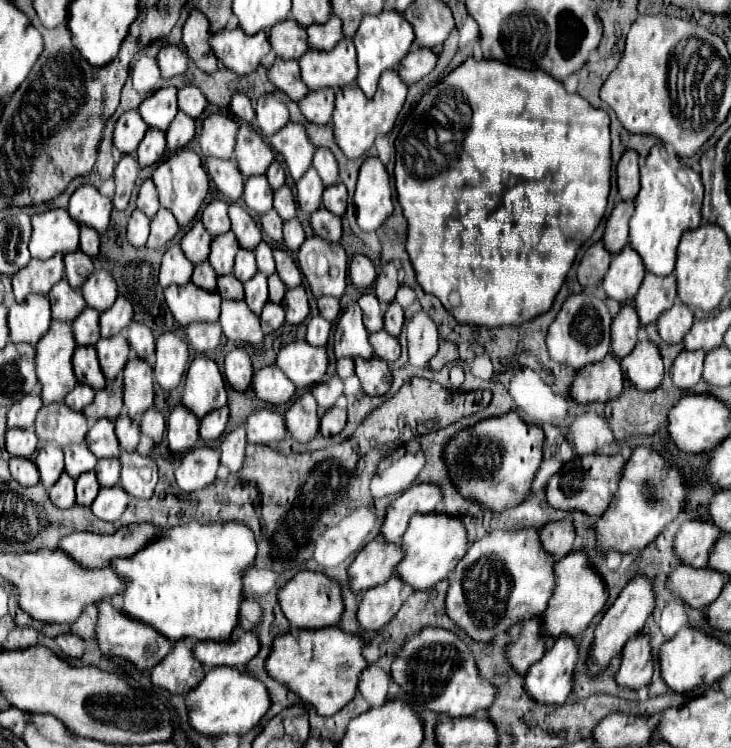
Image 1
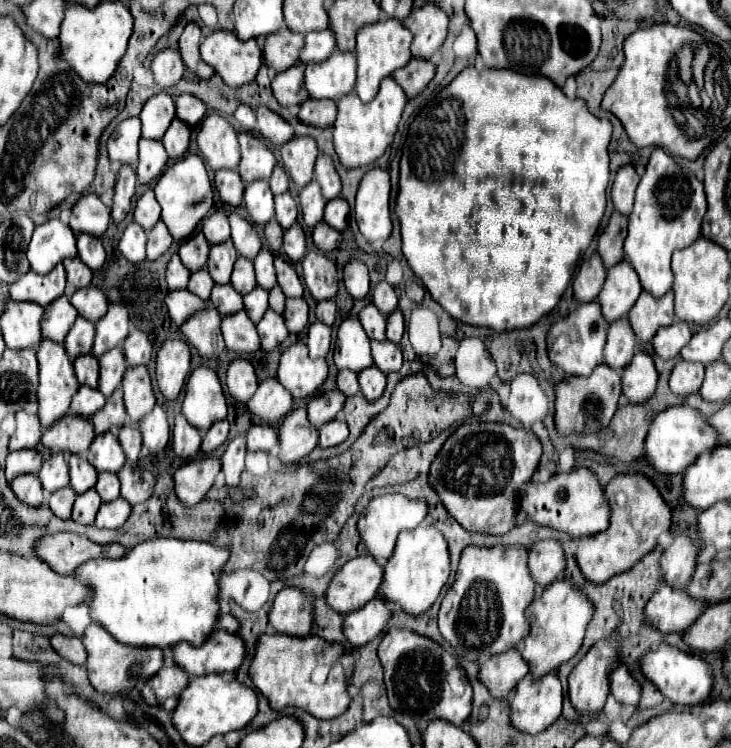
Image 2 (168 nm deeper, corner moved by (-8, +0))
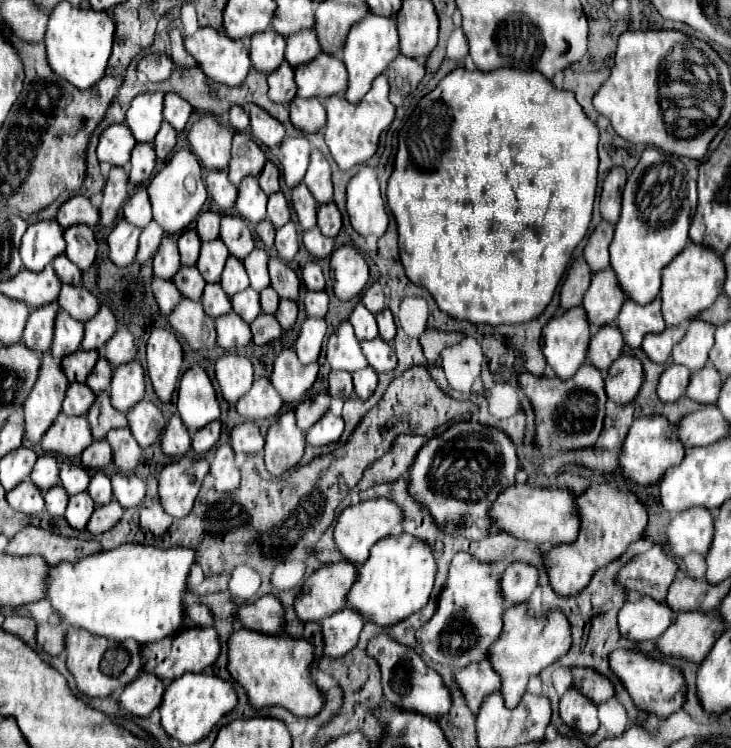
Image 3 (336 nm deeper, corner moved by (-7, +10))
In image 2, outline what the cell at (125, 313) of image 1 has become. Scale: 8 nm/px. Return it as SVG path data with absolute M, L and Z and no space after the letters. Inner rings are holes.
M109 305L107 313L101 321L97 321L95 327L95 341L91 355L101 357L105 351L119 347L125 341L125 335L129 333L129 313L123 305Z

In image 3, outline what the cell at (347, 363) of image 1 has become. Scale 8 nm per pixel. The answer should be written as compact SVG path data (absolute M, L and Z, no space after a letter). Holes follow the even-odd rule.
M332 371L328 377L328 391L332 397L340 397L340 399L348 399L354 393L354 383L352 383L352 375L348 371Z

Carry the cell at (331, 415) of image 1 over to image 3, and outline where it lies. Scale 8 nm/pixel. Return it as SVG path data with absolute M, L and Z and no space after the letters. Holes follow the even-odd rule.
M328 411L308 433L306 433L306 441L310 445L328 445L340 439L344 431L344 419L340 415L334 415L332 411Z

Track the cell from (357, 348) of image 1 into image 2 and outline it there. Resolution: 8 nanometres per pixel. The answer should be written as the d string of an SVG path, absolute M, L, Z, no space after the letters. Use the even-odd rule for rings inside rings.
M347 317L337 331L337 343L333 351L333 361L339 371L351 369L355 373L373 365L369 339L357 317Z

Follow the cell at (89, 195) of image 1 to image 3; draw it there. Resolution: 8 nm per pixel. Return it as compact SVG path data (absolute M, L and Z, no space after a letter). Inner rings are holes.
M74 195L64 203L64 207L58 209L56 221L60 221L62 227L72 227L78 223L96 227L100 223L100 213L98 213L98 207L92 205L90 197Z

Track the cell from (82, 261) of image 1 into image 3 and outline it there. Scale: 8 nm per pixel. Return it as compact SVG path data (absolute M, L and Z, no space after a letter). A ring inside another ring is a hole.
M64 253L54 259L54 269L56 269L56 275L60 277L62 283L70 283L70 285L82 283L82 271Z

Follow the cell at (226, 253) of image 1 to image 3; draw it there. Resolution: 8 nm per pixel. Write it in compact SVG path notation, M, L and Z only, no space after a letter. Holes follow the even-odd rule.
M214 239L214 241L206 241L202 243L202 251L200 251L200 259L198 259L198 269L202 273L202 277L208 283L218 283L220 281L220 273L226 265L228 259L228 247L224 245L222 239Z

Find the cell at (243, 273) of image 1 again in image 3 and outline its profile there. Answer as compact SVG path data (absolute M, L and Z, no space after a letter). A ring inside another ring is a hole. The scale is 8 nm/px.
M228 257L224 273L222 273L222 281L220 281L222 289L232 297L234 293L244 291L250 283L248 283L248 275L244 269L244 263L238 261L236 257Z

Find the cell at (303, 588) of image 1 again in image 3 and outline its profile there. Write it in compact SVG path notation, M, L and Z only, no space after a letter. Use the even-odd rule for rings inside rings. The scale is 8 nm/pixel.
M268 593L264 597L256 599L254 603L242 605L236 611L236 617L240 619L240 623L244 627L256 629L256 631L268 633L268 635L282 633L284 615L286 615L286 607L274 593Z

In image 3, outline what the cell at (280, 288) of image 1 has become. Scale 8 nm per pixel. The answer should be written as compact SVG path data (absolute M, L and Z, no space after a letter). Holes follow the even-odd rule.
M268 285L268 287L260 293L260 303L262 303L262 311L264 311L264 313L276 313L278 301L280 301L280 297L278 297L278 293L272 289L272 285Z

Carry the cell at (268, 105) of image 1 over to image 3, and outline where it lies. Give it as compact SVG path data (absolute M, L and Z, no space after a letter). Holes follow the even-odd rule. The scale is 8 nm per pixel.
M254 103L248 105L248 115L250 115L250 133L256 137L256 141L266 145L268 149L276 149L286 135L284 125Z

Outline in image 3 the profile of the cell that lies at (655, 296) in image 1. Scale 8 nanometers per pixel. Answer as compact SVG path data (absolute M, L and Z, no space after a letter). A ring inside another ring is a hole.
M626 299L622 305L622 311L618 315L618 327L624 335L624 341L630 347L640 347L646 333L658 333L666 329L664 317L662 317L662 301L656 299L648 305L640 305L632 299Z

